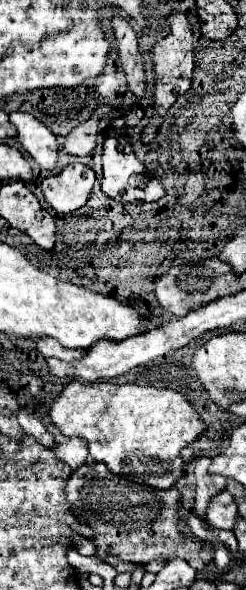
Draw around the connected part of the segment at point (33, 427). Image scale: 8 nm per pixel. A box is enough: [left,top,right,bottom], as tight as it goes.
[17,409,53,447]

